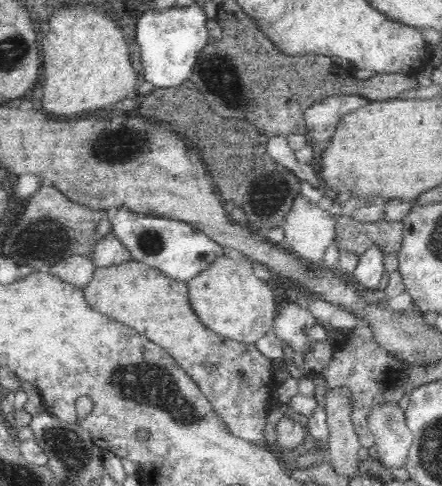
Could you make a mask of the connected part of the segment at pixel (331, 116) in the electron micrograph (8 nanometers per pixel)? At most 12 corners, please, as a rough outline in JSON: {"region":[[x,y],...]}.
{"region":[[331,96],[305,111],[310,144],[327,146],[339,121],[370,101]]}

